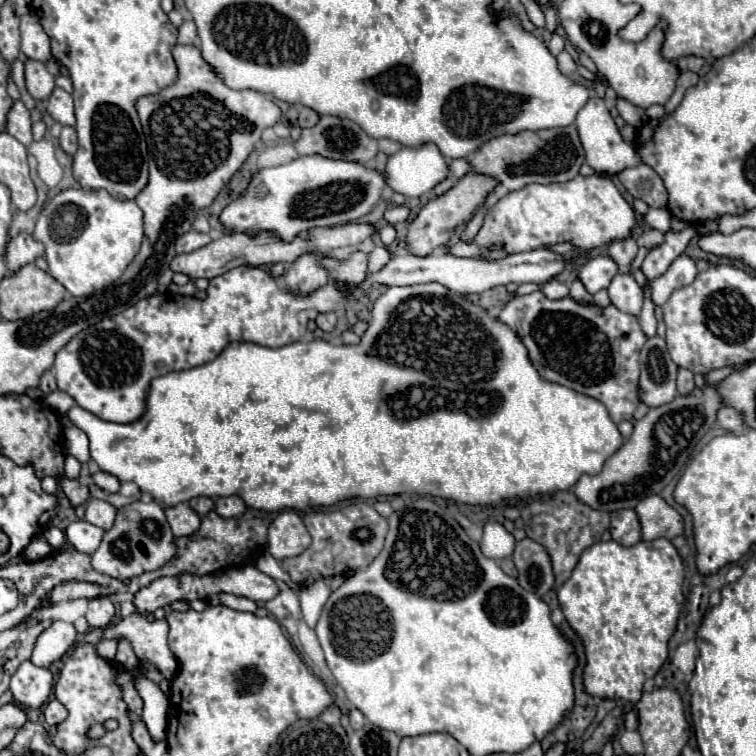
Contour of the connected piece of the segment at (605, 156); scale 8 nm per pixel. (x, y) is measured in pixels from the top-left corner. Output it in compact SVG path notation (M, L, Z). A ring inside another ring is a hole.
M589 98L589 102L579 110L577 114L577 130L579 130L579 138L581 138L581 144L583 144L583 152L585 152L585 160L587 164L601 176L613 176L613 174L619 174L621 170L625 168L631 168L631 166L639 166L641 160L639 160L639 152L637 148L629 146L623 142L607 106L605 106L605 100L603 98Z

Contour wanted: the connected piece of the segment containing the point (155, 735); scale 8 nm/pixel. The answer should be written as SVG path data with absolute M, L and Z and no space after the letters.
M137 678L137 690L145 702L143 720L153 740L165 740L167 728L167 696L147 678Z

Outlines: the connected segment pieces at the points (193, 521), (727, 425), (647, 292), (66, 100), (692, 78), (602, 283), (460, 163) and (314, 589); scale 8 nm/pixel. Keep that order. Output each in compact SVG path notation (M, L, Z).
M177 504L173 508L167 508L165 514L167 514L167 522L169 522L175 538L191 536L199 530L201 518L189 504Z
M725 406L725 408L719 410L719 414L717 414L717 424L719 424L721 428L733 430L733 432L745 428L745 424L743 424L743 414L741 414L739 410L731 408L731 406Z
M645 282L643 286L643 296L645 296L645 304L643 304L643 310L639 314L639 324L641 324L641 330L645 332L647 338L655 336L655 328L657 328L657 320L655 320L655 304L651 300L651 288L649 288L649 282Z
M55 88L51 98L47 100L47 112L53 120L61 122L63 126L75 126L75 112L73 112L73 98L69 92Z
M681 72L681 76L679 76L679 80L677 80L677 88L675 88L675 92L673 92L673 96L669 98L669 102L665 104L665 108L669 110L669 112L673 112L677 106L679 106L679 102L683 100L683 94L685 94L685 90L687 88L691 88L691 86L695 86L697 84L697 74L695 72Z
M595 256L581 266L579 280L585 284L587 292L595 294L597 290L607 288L607 284L611 284L615 274L617 274L617 264L609 256Z
M459 158L459 160L449 160L449 168L455 178L463 178L471 170L471 164L469 164L469 160Z
M333 576L333 578L323 578L311 586L301 588L299 602L301 602L301 610L303 610L303 620L309 628L315 628L319 614L323 610L323 604L327 602L327 596L333 590L337 590L341 584L343 584L343 576Z

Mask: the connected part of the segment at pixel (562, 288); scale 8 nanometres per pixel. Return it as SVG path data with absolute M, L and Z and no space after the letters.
M549 280L547 284L543 284L541 290L543 290L543 294L545 294L547 298L551 298L551 300L569 296L569 288L567 288L563 282L559 282L559 280Z

